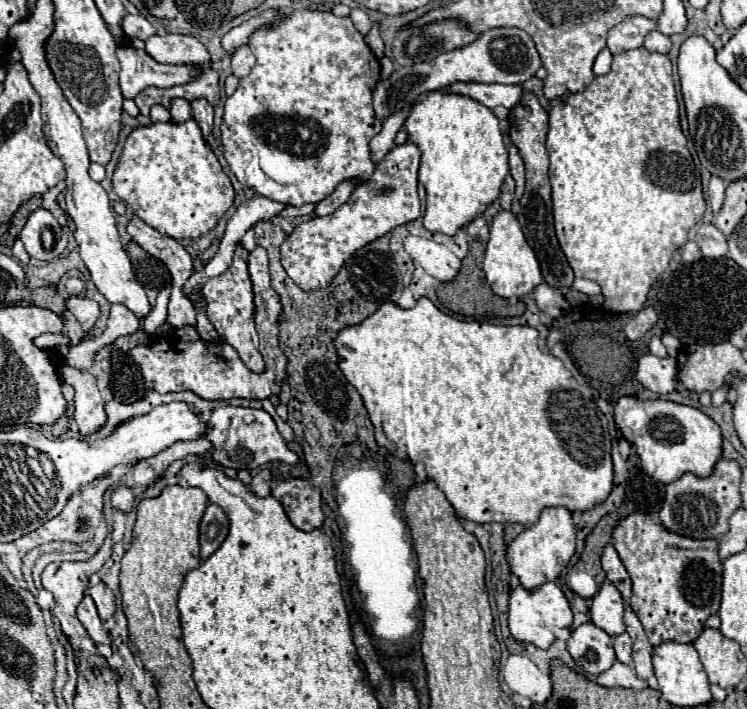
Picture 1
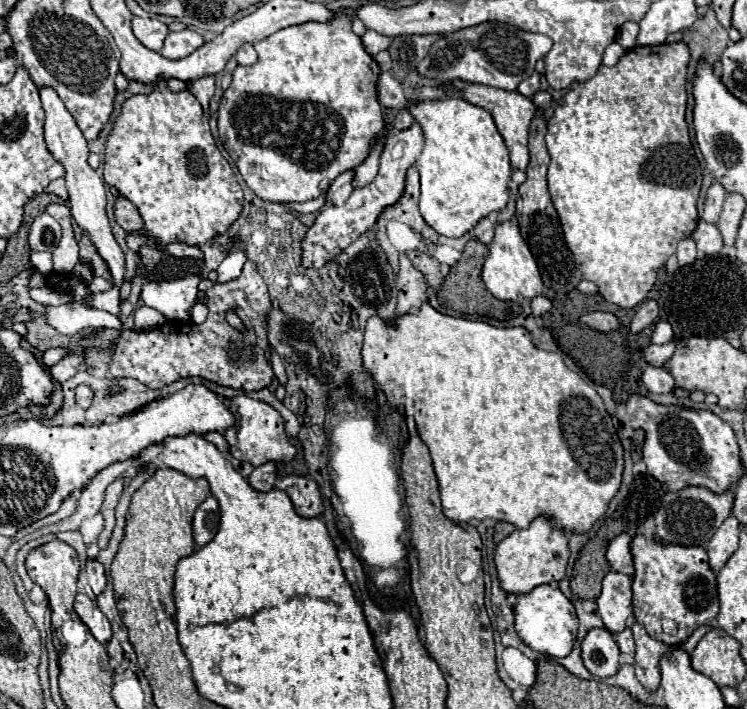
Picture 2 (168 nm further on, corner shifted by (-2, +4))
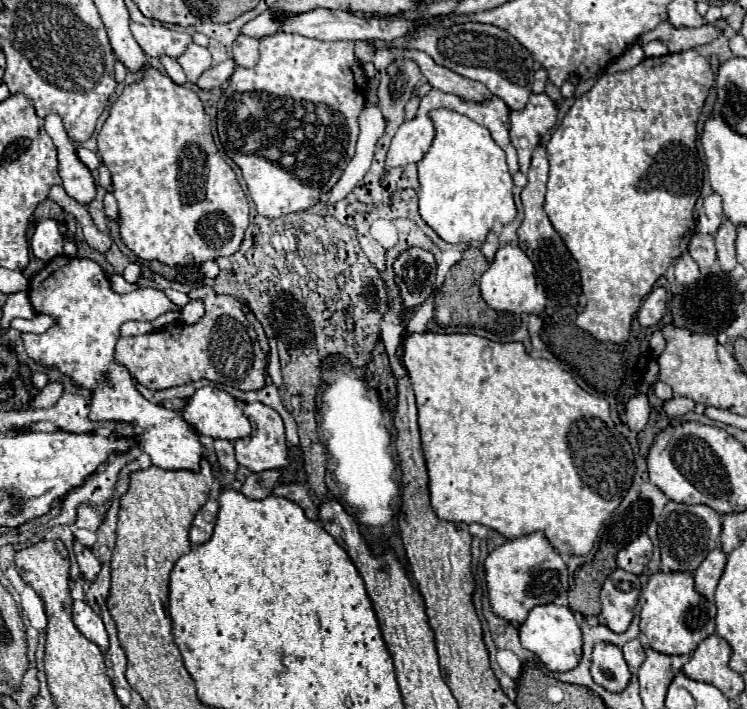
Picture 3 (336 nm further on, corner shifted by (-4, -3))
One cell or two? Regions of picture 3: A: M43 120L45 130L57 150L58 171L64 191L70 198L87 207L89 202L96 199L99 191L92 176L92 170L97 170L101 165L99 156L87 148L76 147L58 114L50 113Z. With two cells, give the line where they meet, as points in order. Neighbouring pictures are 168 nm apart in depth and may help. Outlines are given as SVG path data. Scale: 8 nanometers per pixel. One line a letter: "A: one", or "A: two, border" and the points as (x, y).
A: two, border (77, 147), (77, 157), (91, 171)

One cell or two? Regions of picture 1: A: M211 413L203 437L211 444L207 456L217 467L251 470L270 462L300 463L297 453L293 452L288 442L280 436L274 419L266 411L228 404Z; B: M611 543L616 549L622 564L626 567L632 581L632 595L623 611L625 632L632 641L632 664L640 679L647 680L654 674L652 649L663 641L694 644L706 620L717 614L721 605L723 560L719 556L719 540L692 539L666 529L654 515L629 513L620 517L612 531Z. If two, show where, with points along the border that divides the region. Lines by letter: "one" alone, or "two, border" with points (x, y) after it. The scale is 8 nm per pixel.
A: one
B: two, border (627, 604), (637, 616), (647, 636), (647, 640), (653, 645)

